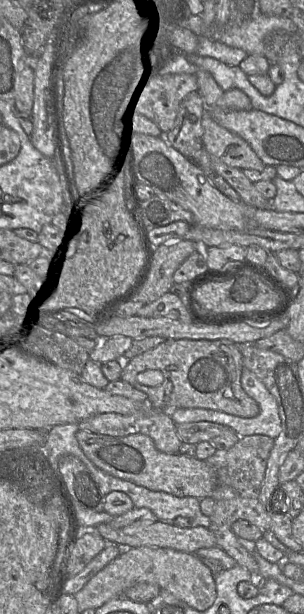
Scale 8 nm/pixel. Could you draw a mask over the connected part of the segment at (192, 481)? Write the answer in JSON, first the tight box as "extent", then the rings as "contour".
{"extent":[75,430,216,497],"contour":[[[80,430],[75,435],[84,455],[102,471],[152,491],[162,491],[177,497],[211,497],[216,487],[216,475],[206,462],[182,454],[159,451],[145,434],[112,437]]]}

